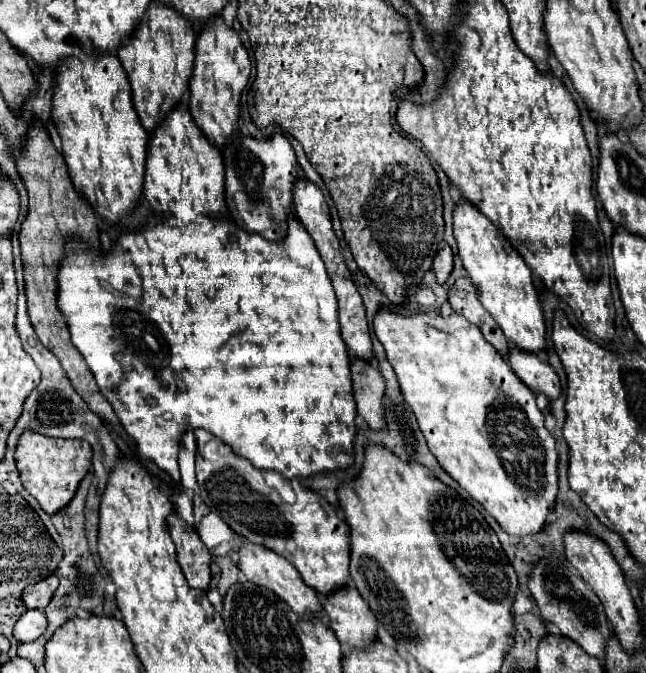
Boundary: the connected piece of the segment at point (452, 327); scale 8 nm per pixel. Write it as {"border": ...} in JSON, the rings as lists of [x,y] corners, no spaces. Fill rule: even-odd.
{"border":[[[381,308],[379,314],[373,320],[375,326],[375,334],[379,338],[379,342],[383,344],[387,358],[399,378],[401,384],[401,392],[405,402],[413,408],[417,422],[421,426],[421,432],[429,444],[429,450],[435,454],[437,462],[443,466],[443,470],[473,498],[477,500],[497,522],[499,526],[511,534],[511,536],[531,536],[543,530],[543,526],[547,524],[549,514],[553,512],[555,506],[555,498],[559,492],[559,482],[557,482],[557,448],[555,448],[555,438],[549,434],[549,430],[543,426],[543,412],[537,408],[535,404],[535,394],[515,376],[515,372],[511,370],[511,366],[497,354],[497,350],[493,350],[493,346],[489,346],[489,342],[485,342],[481,330],[477,330],[477,326],[469,324],[465,318],[461,318],[461,314],[451,314],[449,318],[443,318],[439,314],[401,314],[401,312],[391,312],[389,308]]]}

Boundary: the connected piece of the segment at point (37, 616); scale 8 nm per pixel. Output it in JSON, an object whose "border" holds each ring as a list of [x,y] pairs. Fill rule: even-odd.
{"border":[[[27,610],[15,624],[15,640],[19,642],[33,642],[37,640],[47,628],[47,616],[43,610]]]}

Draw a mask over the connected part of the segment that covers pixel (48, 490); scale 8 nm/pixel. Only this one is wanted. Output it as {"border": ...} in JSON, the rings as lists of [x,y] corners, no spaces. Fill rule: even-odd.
{"border":[[[25,432],[19,438],[17,450],[15,450],[17,470],[21,474],[21,482],[25,490],[41,504],[41,508],[49,516],[57,514],[57,510],[61,510],[65,504],[71,502],[73,494],[77,492],[77,486],[89,472],[91,458],[93,458],[93,450],[89,442],[47,438],[37,432]]]}

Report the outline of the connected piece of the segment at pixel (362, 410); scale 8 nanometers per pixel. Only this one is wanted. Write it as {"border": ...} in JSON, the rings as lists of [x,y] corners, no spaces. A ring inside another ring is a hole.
{"border":[[[353,360],[351,374],[353,374],[353,392],[355,392],[359,414],[363,416],[363,420],[371,430],[383,430],[385,428],[385,408],[383,408],[385,380],[377,364],[369,364],[365,360]]]}

